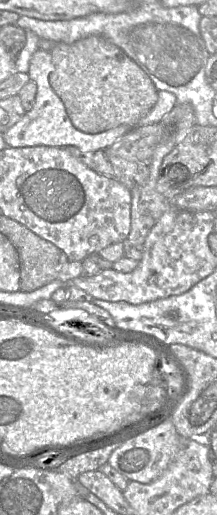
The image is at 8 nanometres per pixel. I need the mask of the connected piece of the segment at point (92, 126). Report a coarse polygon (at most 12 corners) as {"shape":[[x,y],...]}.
{"shape":[[101,36],[49,53],[74,127],[136,126],[150,77]]}

